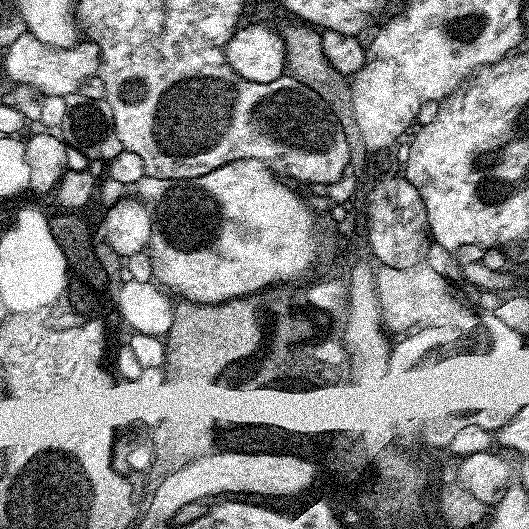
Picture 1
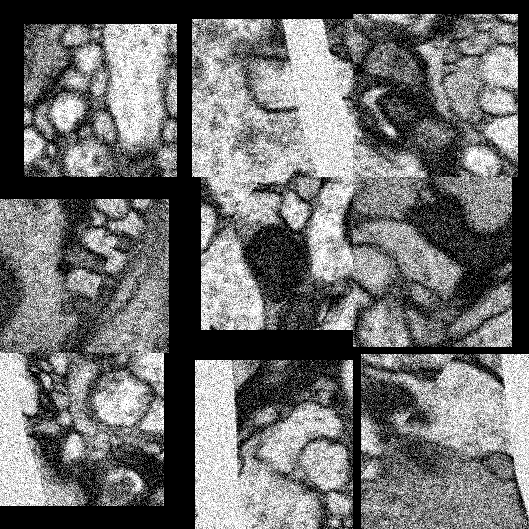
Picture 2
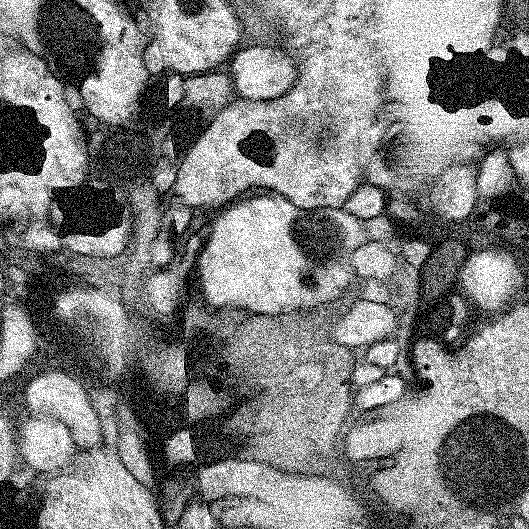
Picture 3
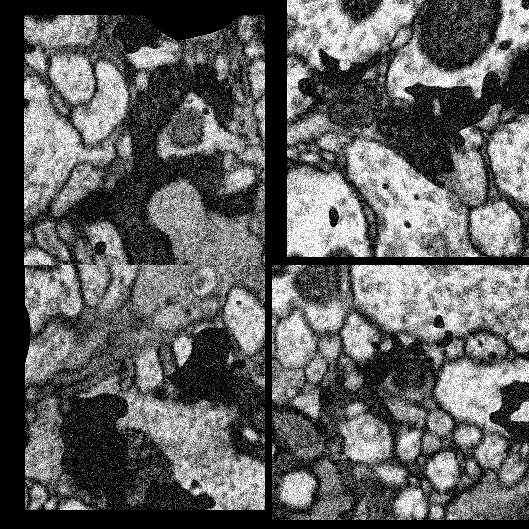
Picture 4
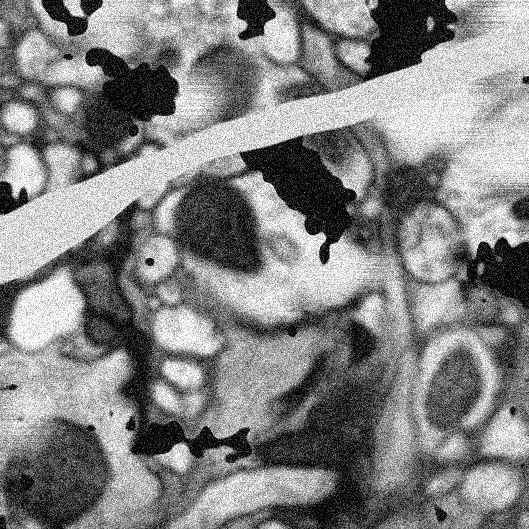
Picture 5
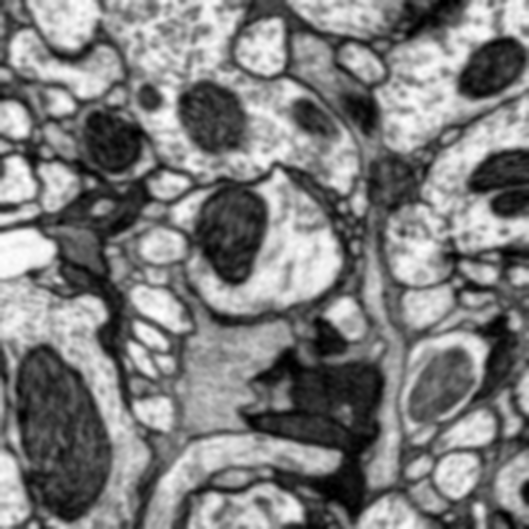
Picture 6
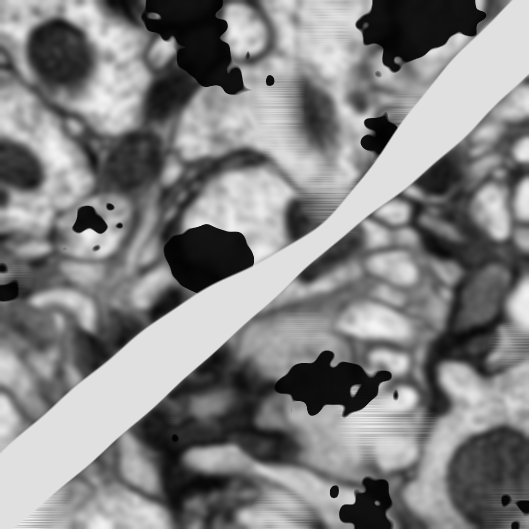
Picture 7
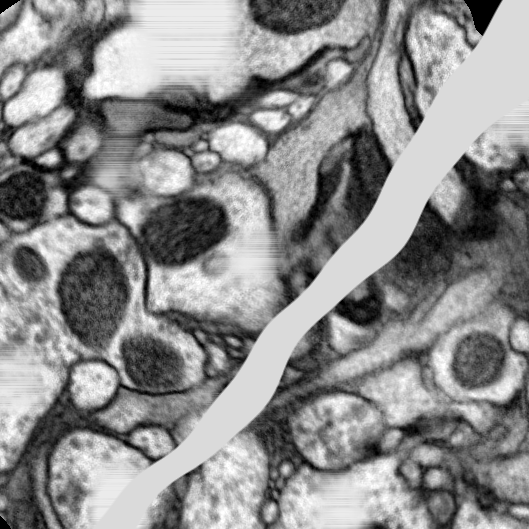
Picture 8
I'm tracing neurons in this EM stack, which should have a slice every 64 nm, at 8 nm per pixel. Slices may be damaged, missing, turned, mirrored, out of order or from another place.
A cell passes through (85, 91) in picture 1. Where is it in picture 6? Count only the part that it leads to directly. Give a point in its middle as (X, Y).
(118, 98)

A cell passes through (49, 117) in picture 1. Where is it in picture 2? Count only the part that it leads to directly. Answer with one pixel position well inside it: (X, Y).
(101, 78)

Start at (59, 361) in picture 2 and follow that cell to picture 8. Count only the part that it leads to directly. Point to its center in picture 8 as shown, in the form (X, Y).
(220, 358)

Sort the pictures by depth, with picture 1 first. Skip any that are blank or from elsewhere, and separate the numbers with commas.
1, 8, 5, 6, 7, 3, 4, 2

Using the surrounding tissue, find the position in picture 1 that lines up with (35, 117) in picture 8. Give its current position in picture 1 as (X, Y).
(26, 161)

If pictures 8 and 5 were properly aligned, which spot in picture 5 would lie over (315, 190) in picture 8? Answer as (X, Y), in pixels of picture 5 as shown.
(292, 388)

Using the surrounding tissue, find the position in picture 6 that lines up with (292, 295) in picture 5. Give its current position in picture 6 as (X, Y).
(260, 296)

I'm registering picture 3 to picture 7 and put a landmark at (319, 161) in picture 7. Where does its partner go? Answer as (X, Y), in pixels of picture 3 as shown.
(318, 176)

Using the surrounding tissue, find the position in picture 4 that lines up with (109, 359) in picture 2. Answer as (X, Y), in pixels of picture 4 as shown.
(335, 93)

